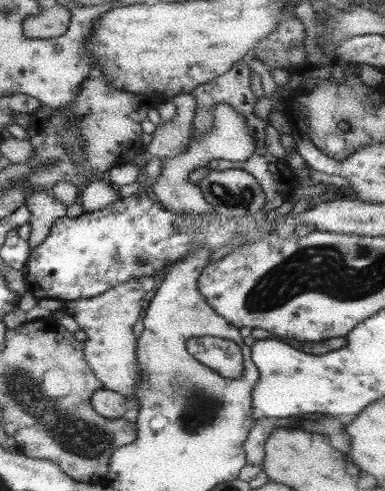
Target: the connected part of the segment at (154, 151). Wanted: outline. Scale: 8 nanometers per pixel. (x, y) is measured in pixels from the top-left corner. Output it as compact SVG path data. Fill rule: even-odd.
M179 93L173 97L175 116L169 121L159 123L151 134L151 141L142 154L133 156L129 161L137 168L149 159L157 157L172 158L183 152L192 137L192 119L195 115L195 97L190 93Z

